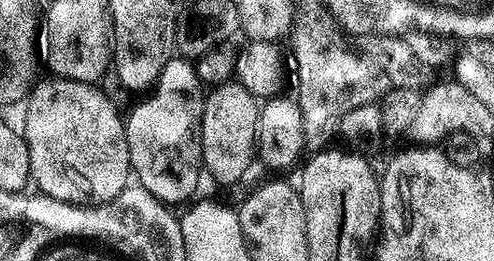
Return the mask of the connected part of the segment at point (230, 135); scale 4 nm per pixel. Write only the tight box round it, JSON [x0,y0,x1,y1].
[202,82,259,184]

